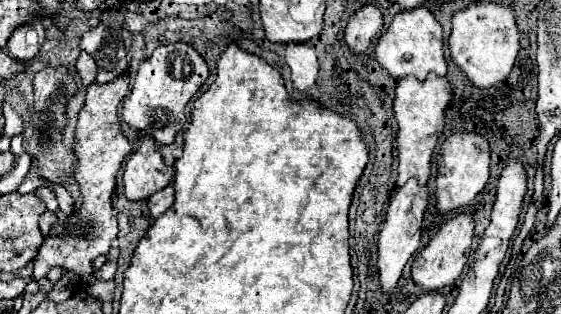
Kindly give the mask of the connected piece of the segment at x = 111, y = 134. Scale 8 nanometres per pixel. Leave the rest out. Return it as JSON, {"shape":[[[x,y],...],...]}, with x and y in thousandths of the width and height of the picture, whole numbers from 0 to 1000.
{"shape":[[[228,229],[189,268],[164,261],[153,287],[153,325],[143,350],[135,401],[135,503],[139,535],[128,548],[146,611],[146,662],[125,682],[121,707],[107,707],[93,726],[93,745],[78,758],[78,777],[61,822],[61,885],[78,885],[93,847],[111,847],[121,866],[143,873],[150,841],[164,841],[171,815],[193,809],[200,764],[210,745],[210,707],[200,675],[200,605],[207,592],[207,554],[217,510],[235,484],[232,446],[217,427],[210,338],[228,299]]]}

